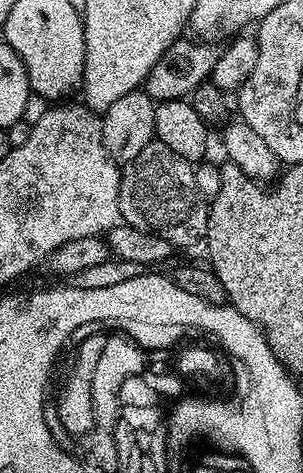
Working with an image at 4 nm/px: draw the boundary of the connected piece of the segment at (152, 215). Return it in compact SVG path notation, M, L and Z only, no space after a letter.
M153 139L137 154L137 158L126 161L122 165L119 178L119 214L122 223L133 226L137 230L145 230L149 234L157 234L157 238L165 238L176 249L187 248L204 239L207 235L207 212L195 212L195 207L201 204L201 197L194 184L192 161L181 158L165 146L165 142Z

